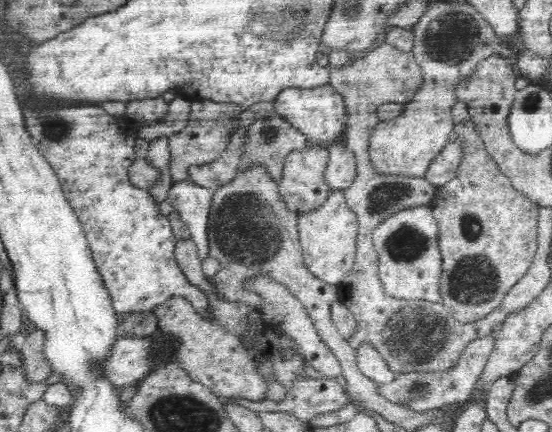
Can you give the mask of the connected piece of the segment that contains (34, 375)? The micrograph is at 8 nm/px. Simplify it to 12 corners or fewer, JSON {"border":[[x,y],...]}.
{"border":[[44,331],[25,336],[19,350],[26,381],[44,383],[52,367],[42,352]]}

